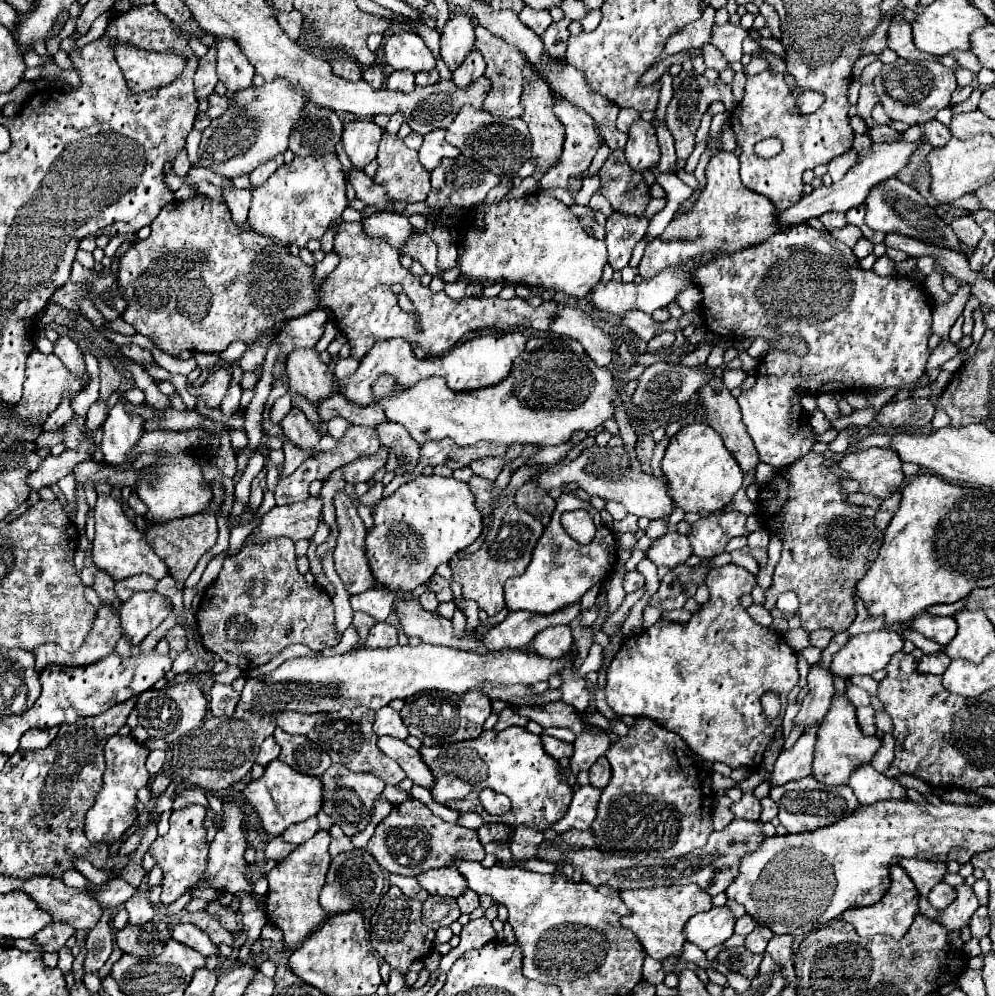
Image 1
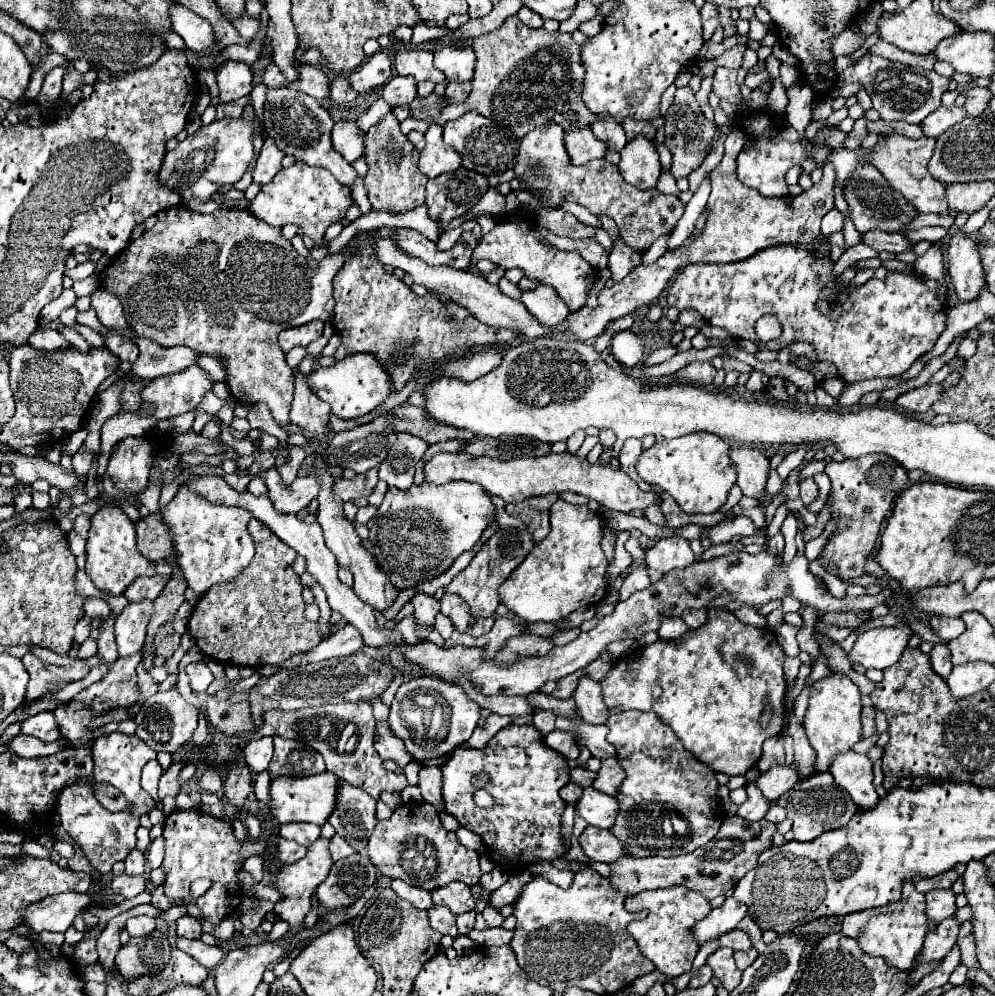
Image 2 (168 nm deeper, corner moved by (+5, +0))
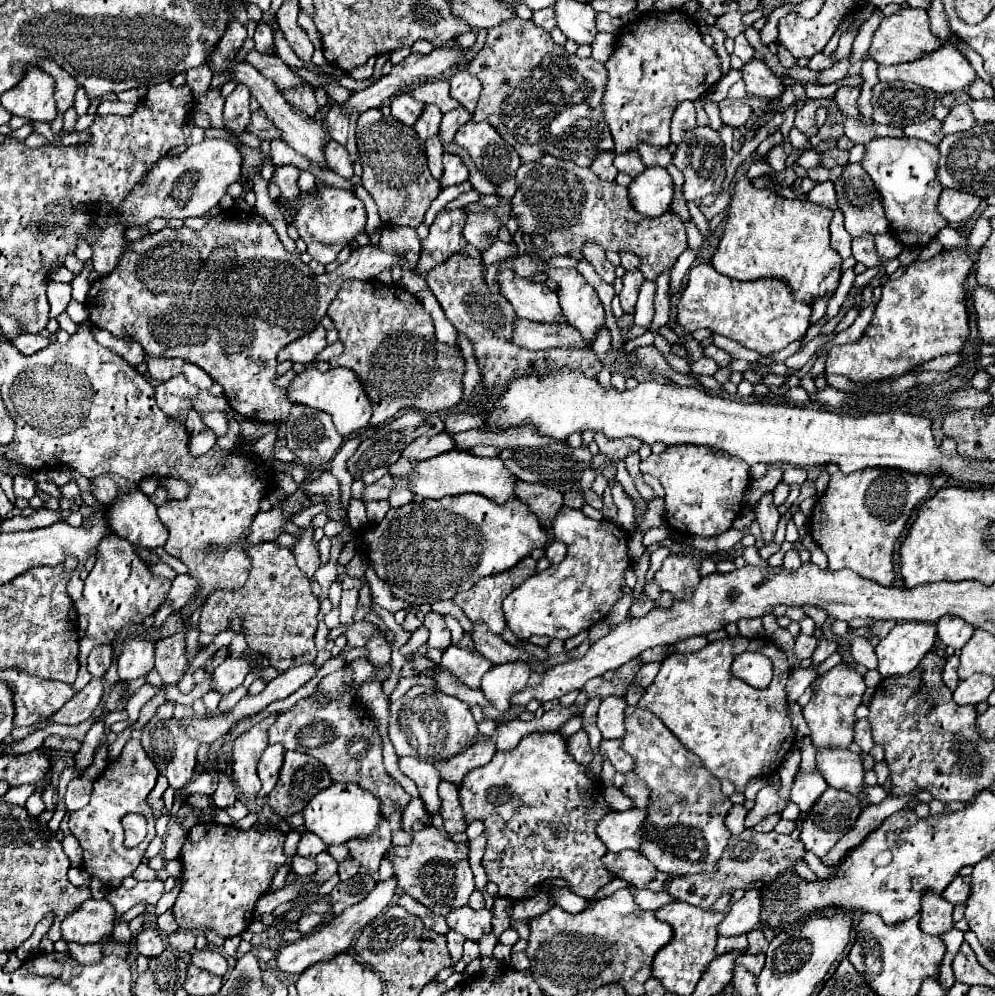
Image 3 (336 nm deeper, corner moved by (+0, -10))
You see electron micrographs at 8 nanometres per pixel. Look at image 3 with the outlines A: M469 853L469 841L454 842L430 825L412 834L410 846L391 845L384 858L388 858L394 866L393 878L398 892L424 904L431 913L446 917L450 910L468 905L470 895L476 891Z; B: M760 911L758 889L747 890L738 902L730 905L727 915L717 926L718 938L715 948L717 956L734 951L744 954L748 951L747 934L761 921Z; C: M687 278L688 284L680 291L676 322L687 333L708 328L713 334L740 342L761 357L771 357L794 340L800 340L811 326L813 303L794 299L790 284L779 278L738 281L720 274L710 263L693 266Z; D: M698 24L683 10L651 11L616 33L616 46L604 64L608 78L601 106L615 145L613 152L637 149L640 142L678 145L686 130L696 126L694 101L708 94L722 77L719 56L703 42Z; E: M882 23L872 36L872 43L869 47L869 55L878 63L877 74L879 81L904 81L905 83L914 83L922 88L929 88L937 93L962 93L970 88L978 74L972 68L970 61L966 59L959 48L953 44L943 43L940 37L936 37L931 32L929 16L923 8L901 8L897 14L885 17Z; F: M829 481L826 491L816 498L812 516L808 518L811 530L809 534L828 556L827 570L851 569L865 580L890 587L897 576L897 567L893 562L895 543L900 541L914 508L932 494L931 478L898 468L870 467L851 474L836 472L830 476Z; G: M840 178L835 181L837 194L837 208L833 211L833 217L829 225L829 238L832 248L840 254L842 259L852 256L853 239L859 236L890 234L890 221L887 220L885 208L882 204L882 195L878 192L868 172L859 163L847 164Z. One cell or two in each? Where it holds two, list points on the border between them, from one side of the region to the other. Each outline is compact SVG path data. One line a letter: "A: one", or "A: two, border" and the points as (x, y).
A: one
B: two, border (718, 935), (732, 935), (746, 935)
C: one
D: two, border (693, 101), (684, 99), (675, 108), (670, 120), (671, 141)
E: two, border (943, 45), (928, 51), (918, 59), (879, 65)
F: one
G: two, border (837, 206), (843, 216), (844, 227), (853, 238)

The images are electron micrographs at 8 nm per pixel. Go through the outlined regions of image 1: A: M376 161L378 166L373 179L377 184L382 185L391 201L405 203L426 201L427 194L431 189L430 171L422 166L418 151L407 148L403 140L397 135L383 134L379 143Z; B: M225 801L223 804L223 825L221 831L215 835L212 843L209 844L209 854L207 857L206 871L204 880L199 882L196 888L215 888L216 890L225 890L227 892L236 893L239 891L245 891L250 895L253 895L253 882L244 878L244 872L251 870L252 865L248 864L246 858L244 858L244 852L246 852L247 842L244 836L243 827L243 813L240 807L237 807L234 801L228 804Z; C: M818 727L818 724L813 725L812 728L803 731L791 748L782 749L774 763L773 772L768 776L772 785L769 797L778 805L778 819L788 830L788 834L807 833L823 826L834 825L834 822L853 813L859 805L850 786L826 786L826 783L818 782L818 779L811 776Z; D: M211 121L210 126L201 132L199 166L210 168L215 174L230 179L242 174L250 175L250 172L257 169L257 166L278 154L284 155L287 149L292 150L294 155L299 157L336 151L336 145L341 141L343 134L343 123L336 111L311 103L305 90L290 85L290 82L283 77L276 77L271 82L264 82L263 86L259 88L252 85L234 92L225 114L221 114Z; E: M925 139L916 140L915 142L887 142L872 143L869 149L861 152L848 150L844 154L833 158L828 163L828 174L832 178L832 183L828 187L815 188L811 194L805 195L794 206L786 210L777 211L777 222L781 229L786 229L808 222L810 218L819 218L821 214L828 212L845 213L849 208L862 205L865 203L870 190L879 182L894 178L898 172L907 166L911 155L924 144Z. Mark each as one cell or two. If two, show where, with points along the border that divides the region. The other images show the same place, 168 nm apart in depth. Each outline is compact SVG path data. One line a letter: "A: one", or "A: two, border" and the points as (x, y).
A: one
B: one
C: two, border (810, 776), (806, 775), (772, 787)
D: two, border (311, 103), (305, 108), (302, 116), (289, 134), (288, 148)
E: two, border (859, 152), (856, 163), (838, 181), (833, 183)

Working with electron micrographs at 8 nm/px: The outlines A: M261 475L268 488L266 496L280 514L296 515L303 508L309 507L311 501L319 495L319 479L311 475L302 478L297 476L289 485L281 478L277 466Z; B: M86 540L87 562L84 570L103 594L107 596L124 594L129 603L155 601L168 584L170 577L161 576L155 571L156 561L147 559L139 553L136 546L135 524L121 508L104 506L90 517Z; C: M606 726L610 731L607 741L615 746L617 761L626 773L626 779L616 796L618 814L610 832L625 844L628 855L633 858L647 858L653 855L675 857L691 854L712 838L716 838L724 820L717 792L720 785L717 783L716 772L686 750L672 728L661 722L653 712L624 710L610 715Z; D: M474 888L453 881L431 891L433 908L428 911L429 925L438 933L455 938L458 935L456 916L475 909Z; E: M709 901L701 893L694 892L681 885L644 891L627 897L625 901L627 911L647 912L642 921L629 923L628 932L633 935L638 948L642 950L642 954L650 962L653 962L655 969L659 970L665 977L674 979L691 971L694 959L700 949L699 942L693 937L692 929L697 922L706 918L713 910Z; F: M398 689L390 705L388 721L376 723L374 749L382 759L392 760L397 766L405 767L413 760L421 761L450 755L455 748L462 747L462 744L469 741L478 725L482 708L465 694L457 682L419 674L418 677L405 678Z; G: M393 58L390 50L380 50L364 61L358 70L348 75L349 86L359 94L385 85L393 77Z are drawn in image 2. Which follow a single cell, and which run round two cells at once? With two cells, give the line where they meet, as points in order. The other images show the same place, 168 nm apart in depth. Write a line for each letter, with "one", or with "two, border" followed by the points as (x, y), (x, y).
A: one
B: two, border (157, 574), (138, 577), (124, 593)
C: one
D: two, border (434, 906), (443, 905), (455, 917)
E: one
F: two, border (387, 722), (388, 728), (403, 742), (404, 747), (416, 759)
G: one

